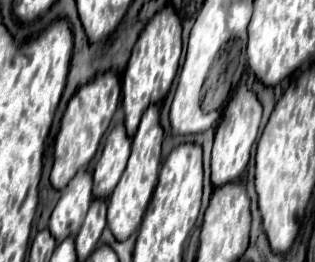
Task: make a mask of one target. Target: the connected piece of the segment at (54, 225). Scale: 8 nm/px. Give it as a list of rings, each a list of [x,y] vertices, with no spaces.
[[[80,170],[68,186],[62,190],[62,196],[58,204],[52,210],[48,228],[54,234],[56,242],[62,242],[66,236],[76,236],[82,218],[86,216],[86,210],[92,202],[92,174],[86,170]]]

